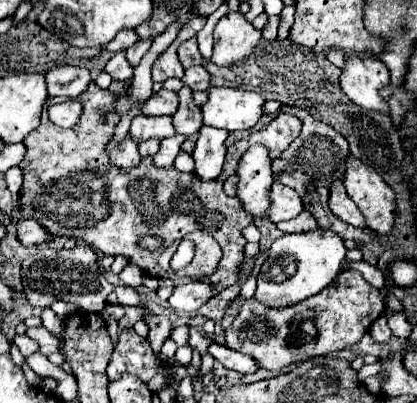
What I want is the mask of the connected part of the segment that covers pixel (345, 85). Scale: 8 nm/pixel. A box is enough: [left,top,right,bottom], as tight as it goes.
[339,54,389,112]

